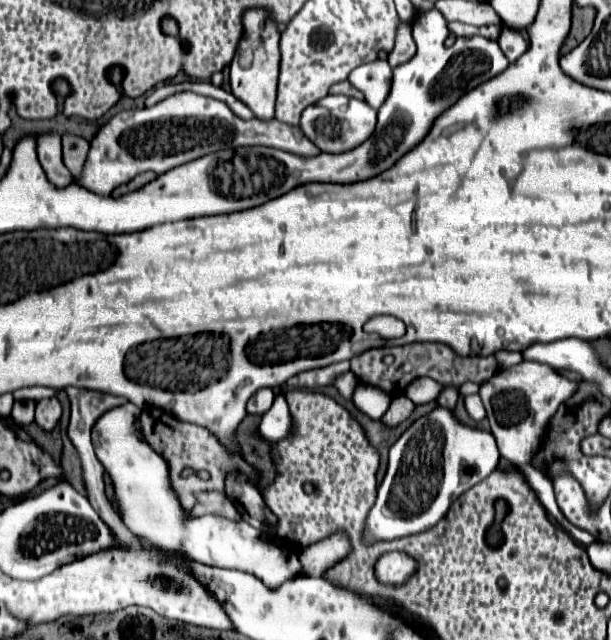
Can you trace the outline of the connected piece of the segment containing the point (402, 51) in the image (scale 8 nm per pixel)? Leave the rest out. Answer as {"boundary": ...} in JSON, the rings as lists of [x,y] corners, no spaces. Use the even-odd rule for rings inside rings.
{"boundary":[[[400,24],[398,36],[396,36],[396,46],[394,46],[394,50],[388,54],[388,62],[390,62],[390,66],[394,68],[396,64],[408,62],[414,54],[416,54],[416,44],[414,44],[414,40],[412,40],[410,26],[408,26],[408,24]]]}

